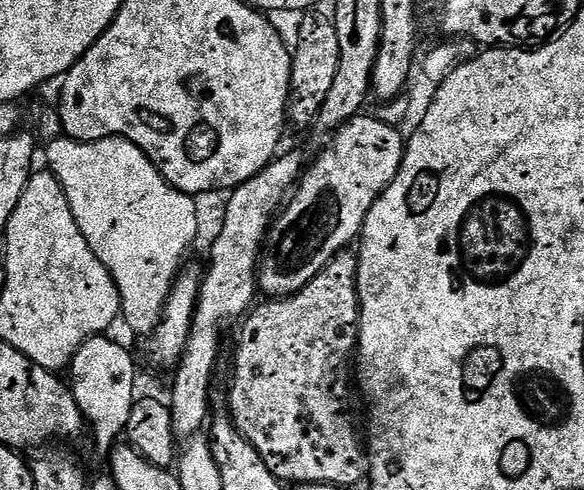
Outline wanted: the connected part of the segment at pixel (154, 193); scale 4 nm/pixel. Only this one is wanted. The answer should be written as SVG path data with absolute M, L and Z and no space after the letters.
M59 138L48 147L47 170L58 177L58 181L66 193L66 201L70 201L70 213L74 213L74 221L78 221L78 229L82 229L82 237L86 237L86 245L90 245L90 249L94 249L98 261L102 261L102 265L106 265L110 277L116 283L120 294L122 323L125 323L136 335L151 336L164 315L164 306L172 292L172 283L185 266L184 258L187 257L188 250L191 249L192 242L195 241L196 234L200 231L200 211L196 208L197 200L193 196L187 195L185 191L174 189L174 185L167 183L162 177L162 173L158 173L158 169L150 161L150 157L146 157L146 153L142 153L142 149L138 149L138 145L134 145L129 139L99 139L93 143L84 143L81 139Z

